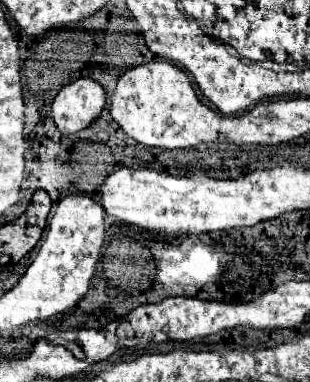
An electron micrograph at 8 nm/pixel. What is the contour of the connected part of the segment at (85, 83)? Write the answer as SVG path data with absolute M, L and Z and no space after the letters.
M77 78L59 90L51 104L51 112L61 134L75 134L97 120L103 106L103 86L91 78Z

